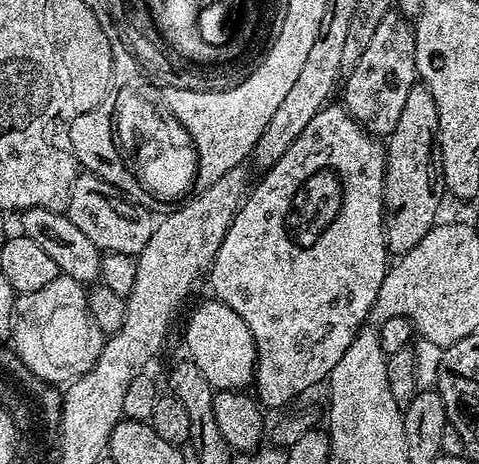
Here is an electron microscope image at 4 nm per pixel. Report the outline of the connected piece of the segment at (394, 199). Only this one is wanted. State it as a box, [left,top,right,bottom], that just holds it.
[382,82,443,254]

